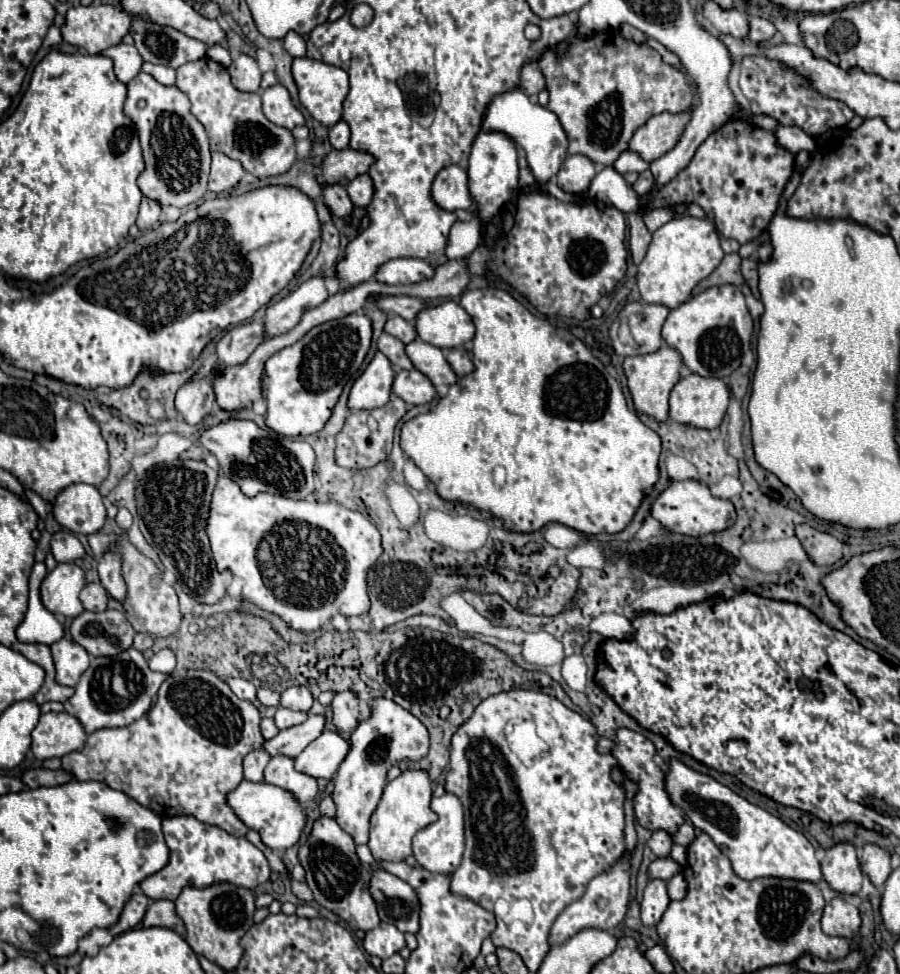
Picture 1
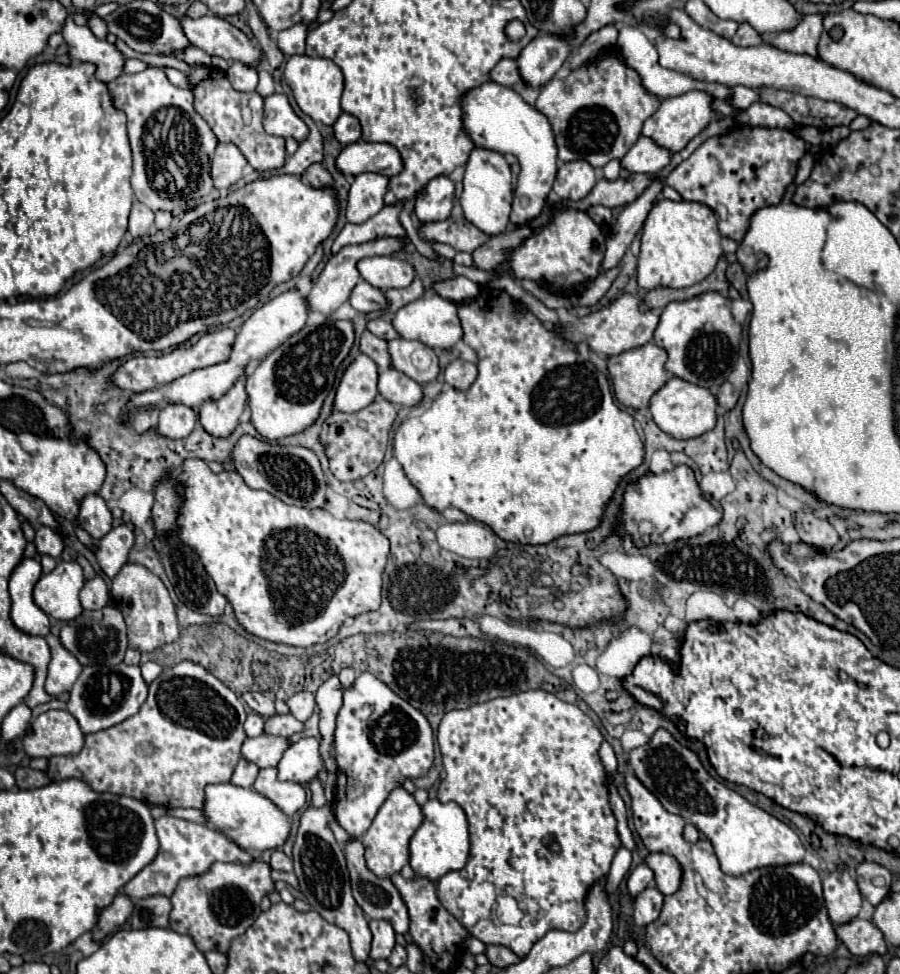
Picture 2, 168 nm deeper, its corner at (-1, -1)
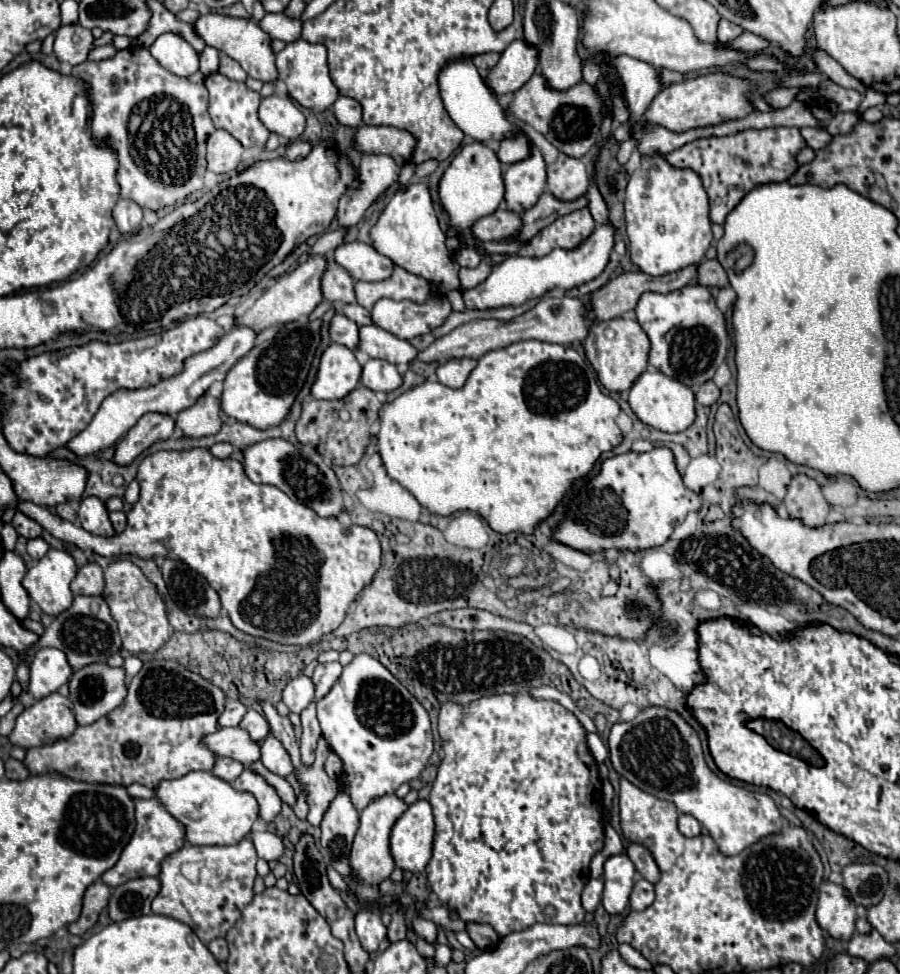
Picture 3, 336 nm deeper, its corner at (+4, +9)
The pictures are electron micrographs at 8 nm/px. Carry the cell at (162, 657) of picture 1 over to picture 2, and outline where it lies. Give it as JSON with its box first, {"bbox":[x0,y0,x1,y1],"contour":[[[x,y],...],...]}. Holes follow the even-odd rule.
{"bbox":[141,661,163,683],"contour":[[[147,661],[147,663],[141,665],[141,673],[143,673],[143,679],[145,679],[147,683],[155,681],[155,679],[161,675],[161,671],[163,671],[163,667],[161,667],[159,663],[155,663],[155,661]]]}

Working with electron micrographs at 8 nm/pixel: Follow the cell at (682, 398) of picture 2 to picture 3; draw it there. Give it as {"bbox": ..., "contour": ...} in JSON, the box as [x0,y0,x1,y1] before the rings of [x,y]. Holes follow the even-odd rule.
{"bbox":[628,369,696,433],"contour":[[[656,369],[644,371],[634,381],[634,385],[630,387],[630,393],[628,393],[628,405],[644,425],[650,425],[650,427],[654,427],[658,431],[666,431],[666,433],[686,431],[686,427],[690,427],[690,423],[694,421],[694,415],[696,415],[694,393],[690,391],[690,387],[678,383],[676,379],[662,375]]]}

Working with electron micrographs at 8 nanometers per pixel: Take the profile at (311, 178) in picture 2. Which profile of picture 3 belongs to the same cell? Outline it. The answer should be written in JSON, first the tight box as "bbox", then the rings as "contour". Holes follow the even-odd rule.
{"bbox":[286,139,310,161],"contour":[[[296,139],[296,141],[288,141],[286,143],[286,159],[290,161],[296,161],[296,159],[302,159],[310,153],[310,143],[308,141],[302,141],[302,139]]]}

